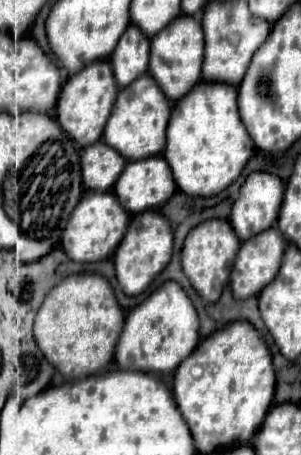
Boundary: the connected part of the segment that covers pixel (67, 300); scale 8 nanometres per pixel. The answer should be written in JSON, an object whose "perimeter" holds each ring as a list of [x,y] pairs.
{"perimeter":[[[72,274],[46,294],[34,320],[34,338],[44,358],[64,378],[74,380],[96,374],[108,366],[122,324],[124,310],[108,280],[100,274]]]}

